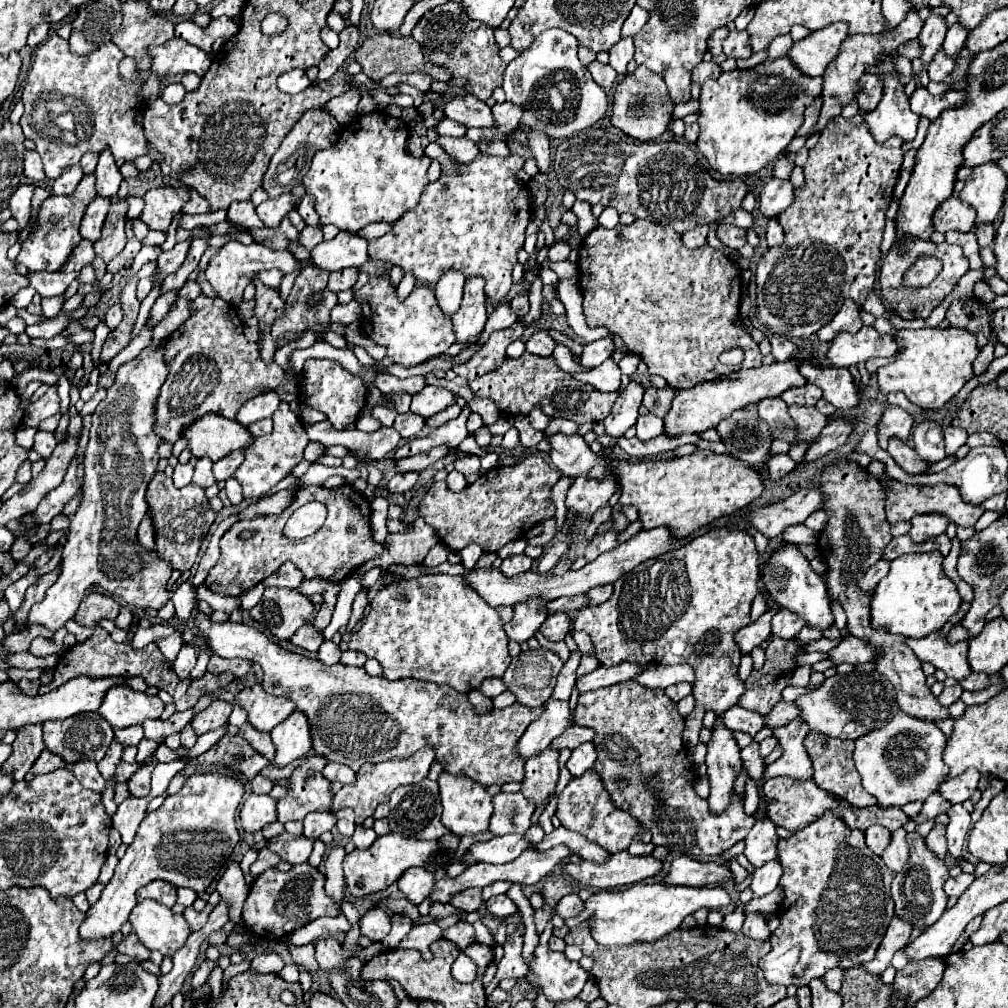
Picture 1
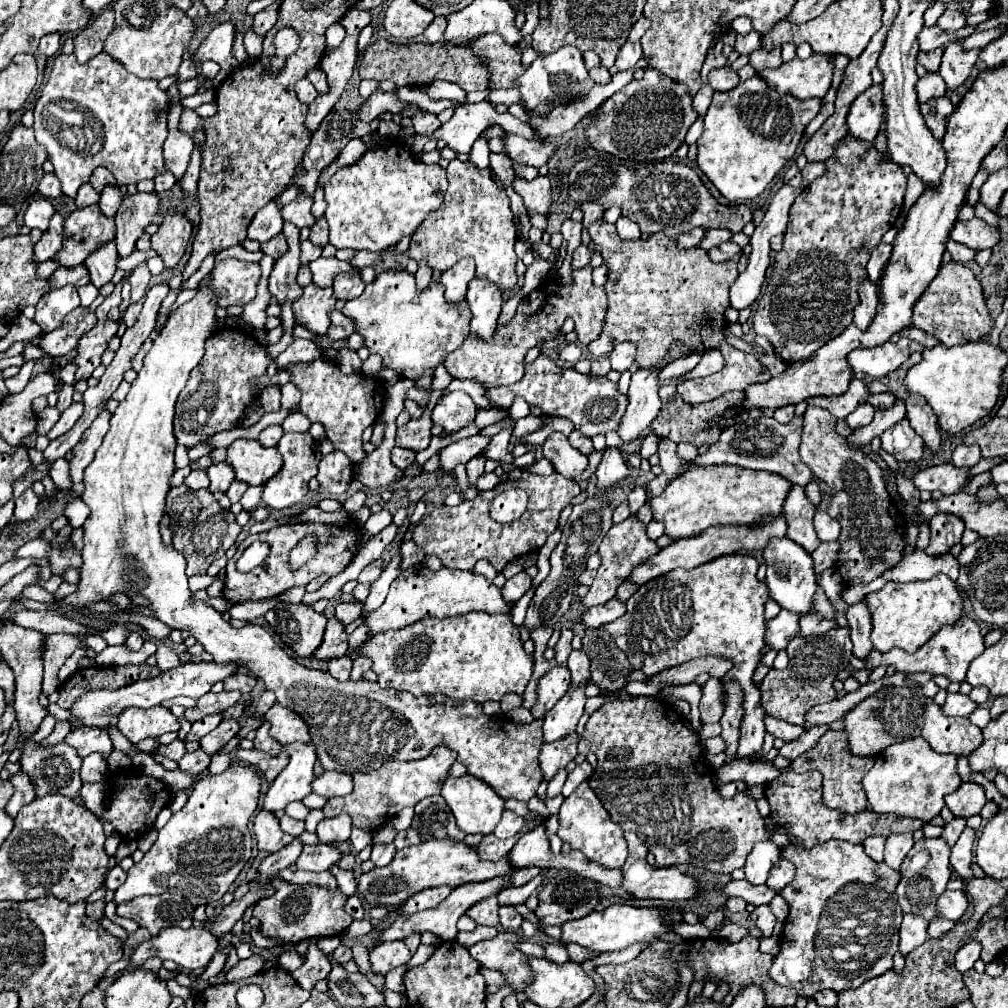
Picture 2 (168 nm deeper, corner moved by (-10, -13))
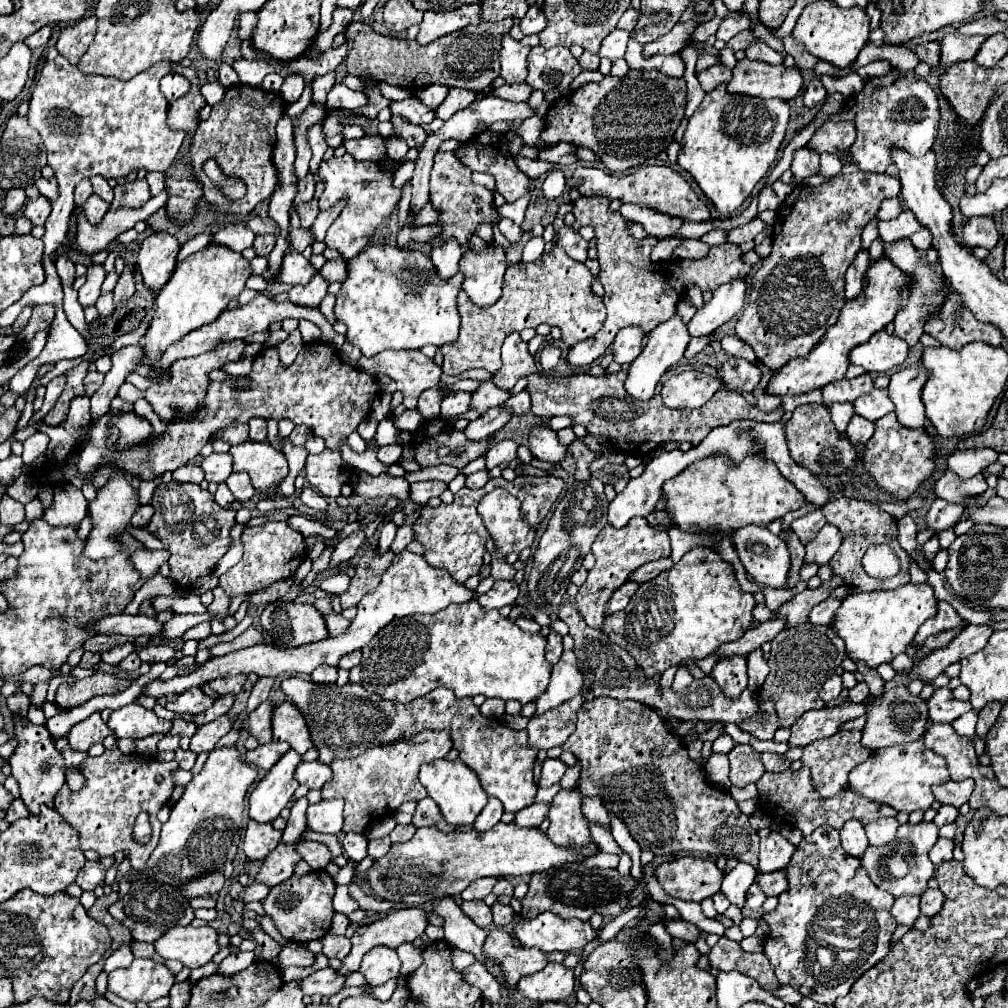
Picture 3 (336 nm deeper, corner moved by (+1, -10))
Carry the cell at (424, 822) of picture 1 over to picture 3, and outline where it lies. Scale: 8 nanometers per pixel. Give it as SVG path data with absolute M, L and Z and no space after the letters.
M424 797L422 801L418 801L416 813L414 813L414 817L412 817L412 825L414 825L416 829L420 829L420 827L436 827L436 829L440 829L442 833L450 833L450 831L456 829L454 825L448 825L448 823L444 821L438 805L436 805L430 797Z

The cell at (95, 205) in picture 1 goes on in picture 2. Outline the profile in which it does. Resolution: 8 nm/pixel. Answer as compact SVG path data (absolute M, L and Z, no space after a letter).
M107 242L105 246L101 246L97 252L93 252L87 260L85 266L91 274L91 282L95 284L95 288L101 288L103 284L111 282L115 270L117 270L117 248L115 242Z

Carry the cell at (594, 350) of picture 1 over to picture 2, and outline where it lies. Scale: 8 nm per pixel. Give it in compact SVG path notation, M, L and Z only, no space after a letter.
M621 342L621 344L617 344L613 348L613 352L609 354L613 370L617 370L617 372L629 370L631 364L633 364L633 360L635 360L635 352L637 352L637 346L633 342Z

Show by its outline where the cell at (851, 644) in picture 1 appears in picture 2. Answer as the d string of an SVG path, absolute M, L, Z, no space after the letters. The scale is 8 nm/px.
M961 616L955 622L955 626L943 626L915 654L907 654L907 652L903 652L899 648L893 648L887 654L881 654L881 652L873 650L871 656L865 660L865 666L869 670L883 664L883 666L895 666L895 670L901 670L901 672L933 672L933 674L947 676L951 682L963 682L965 680L965 672L967 672L971 660L977 658L983 650L985 650L985 644L983 644L979 622L975 622L973 618Z

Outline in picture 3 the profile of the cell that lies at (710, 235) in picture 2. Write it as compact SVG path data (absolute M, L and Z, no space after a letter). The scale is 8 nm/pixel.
M668 237L668 239L660 239L656 249L652 251L652 259L654 261L668 261L674 253L674 249L682 243L684 239L682 237Z

